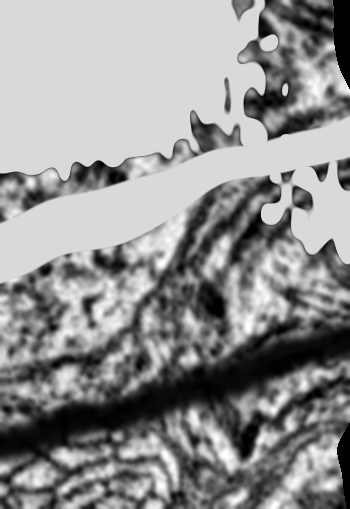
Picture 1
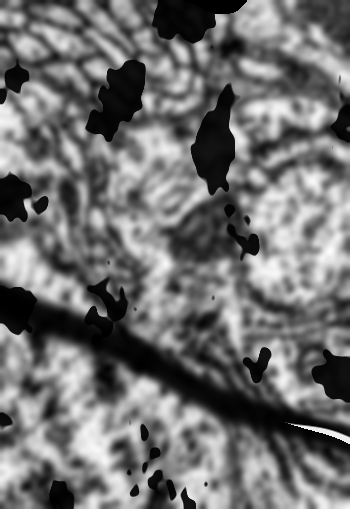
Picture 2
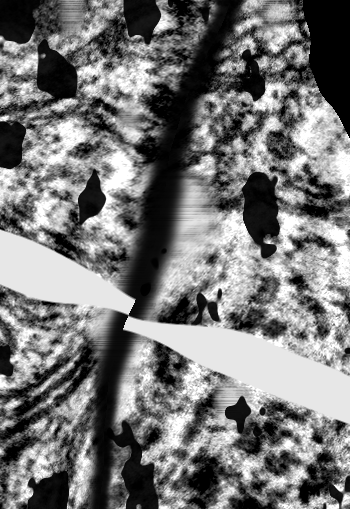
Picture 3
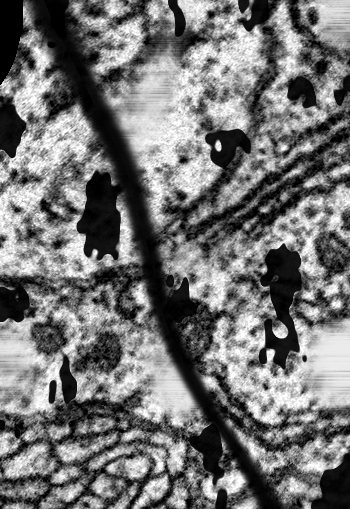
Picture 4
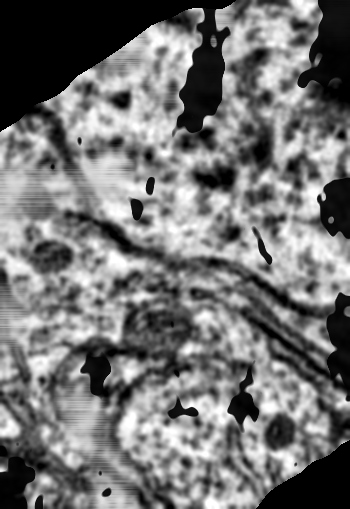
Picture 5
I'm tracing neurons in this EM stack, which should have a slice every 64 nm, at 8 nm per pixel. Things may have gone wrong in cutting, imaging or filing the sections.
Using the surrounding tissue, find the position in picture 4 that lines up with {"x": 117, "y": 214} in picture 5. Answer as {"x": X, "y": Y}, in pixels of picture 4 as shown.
{"x": 97, "y": 271}

